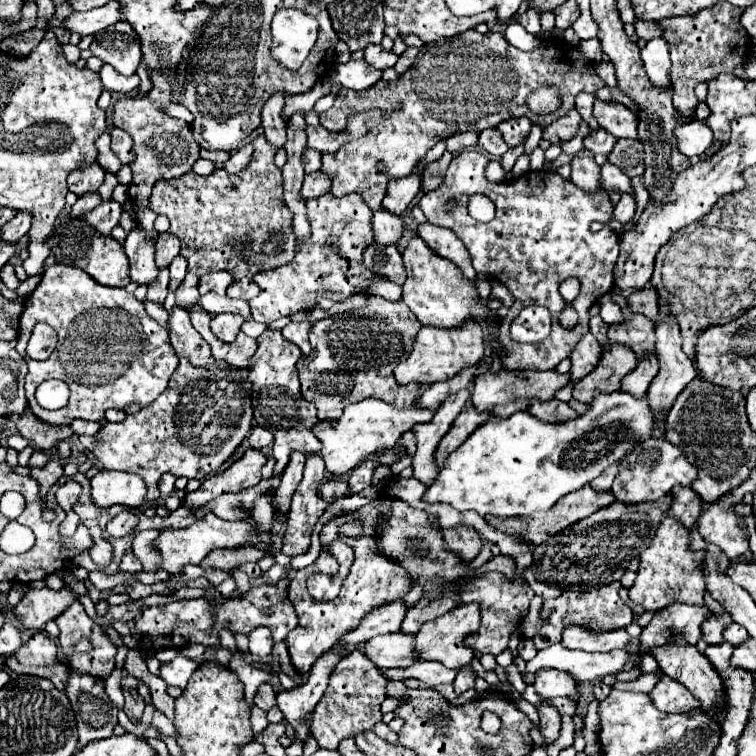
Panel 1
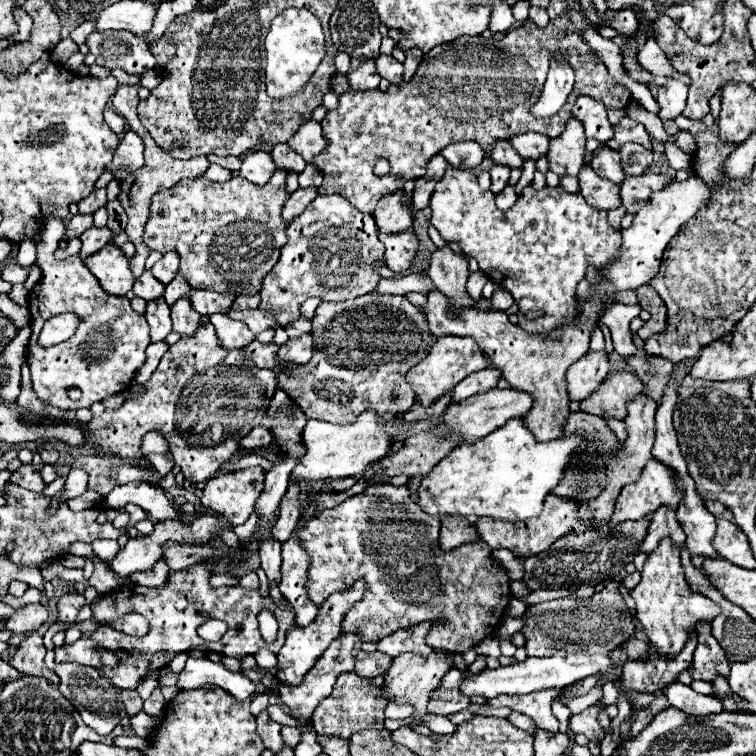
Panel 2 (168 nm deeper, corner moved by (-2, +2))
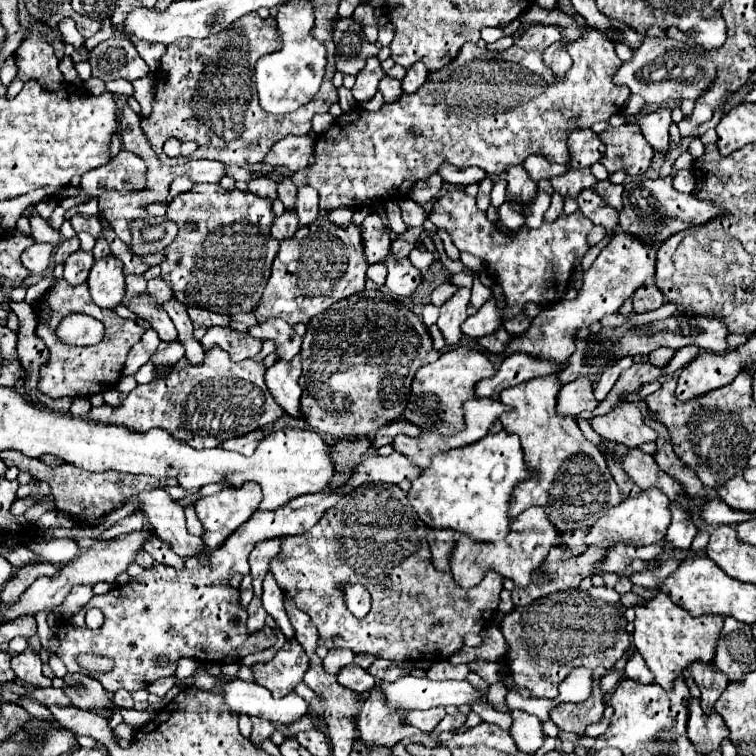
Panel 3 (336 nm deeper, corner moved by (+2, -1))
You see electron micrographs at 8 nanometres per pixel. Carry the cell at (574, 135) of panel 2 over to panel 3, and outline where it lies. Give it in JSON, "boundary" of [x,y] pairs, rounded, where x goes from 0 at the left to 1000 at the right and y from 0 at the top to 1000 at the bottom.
{"boundary":[[[755,224],[742,234],[731,234],[729,245],[731,250],[747,263],[747,261],[758,261],[763,263],[763,258],[771,250],[784,250],[787,247],[787,231],[782,229],[782,224]]]}

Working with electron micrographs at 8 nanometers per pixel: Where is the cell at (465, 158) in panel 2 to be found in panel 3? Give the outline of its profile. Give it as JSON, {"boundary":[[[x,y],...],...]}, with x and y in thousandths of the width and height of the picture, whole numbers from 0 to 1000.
{"boundary":[[[594,216],[586,218],[586,224],[581,226],[581,231],[586,231],[586,237],[597,245],[623,245],[623,242],[634,242],[639,239],[639,234],[644,234],[642,226],[631,224],[631,221],[620,221],[620,224],[607,224],[607,221],[599,221]]]}

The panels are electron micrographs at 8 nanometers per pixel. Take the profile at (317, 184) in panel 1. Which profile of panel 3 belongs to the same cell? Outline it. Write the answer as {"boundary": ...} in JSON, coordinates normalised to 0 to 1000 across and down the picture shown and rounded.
{"boundary":[[[377,279],[372,287],[366,287],[361,292],[361,300],[358,300],[358,313],[361,316],[385,316],[385,311],[390,311],[390,306],[396,303],[393,298],[393,284],[390,279]]]}

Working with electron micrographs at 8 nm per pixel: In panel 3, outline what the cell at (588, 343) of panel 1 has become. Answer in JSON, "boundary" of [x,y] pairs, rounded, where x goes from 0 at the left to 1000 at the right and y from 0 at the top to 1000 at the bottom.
{"boundary":[[[766,499],[742,512],[737,522],[737,544],[745,552],[763,552],[771,544],[784,544],[790,528],[784,525],[784,507],[776,499]]]}

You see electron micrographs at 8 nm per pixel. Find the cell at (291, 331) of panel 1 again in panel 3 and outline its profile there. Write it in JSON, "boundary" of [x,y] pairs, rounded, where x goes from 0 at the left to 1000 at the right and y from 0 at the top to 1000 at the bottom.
{"boundary":[[[396,470],[382,480],[366,478],[361,485],[356,485],[351,491],[353,512],[356,512],[358,522],[361,522],[361,528],[388,554],[398,554],[398,549],[401,549],[398,546],[398,533],[396,533],[396,528],[398,528],[396,496],[398,496],[398,475],[396,475]]]}

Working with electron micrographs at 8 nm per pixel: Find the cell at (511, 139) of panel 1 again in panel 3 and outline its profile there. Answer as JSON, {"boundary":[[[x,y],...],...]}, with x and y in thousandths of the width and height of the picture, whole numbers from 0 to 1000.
{"boundary":[[[702,205],[694,216],[692,216],[694,226],[700,229],[700,234],[705,239],[716,239],[716,237],[729,237],[734,231],[747,231],[753,226],[750,218],[737,218],[737,216],[726,216],[721,208],[716,205]]]}

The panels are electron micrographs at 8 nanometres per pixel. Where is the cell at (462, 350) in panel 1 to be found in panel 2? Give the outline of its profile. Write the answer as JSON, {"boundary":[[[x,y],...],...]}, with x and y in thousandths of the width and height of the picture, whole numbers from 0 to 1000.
{"boundary":[[[581,444],[575,450],[575,455],[570,458],[567,468],[538,492],[538,505],[544,508],[546,519],[552,521],[552,529],[560,537],[567,537],[589,519],[597,519],[602,513],[602,508],[607,508],[615,497],[620,497],[631,489],[639,489],[644,484],[647,484],[647,476],[644,476],[642,466],[628,455],[628,450],[607,447],[607,444]]]}

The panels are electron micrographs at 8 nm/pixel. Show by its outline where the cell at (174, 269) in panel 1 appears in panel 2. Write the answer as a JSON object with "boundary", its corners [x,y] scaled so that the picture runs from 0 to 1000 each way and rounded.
{"boundary":[[[234,360],[231,370],[226,376],[221,376],[221,381],[218,381],[218,399],[226,405],[231,397],[245,392],[250,384],[253,381],[247,381],[247,370],[242,370],[242,365]]]}

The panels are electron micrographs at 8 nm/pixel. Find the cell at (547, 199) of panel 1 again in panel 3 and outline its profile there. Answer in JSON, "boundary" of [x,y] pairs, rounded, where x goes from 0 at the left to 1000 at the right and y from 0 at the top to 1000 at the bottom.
{"boundary":[[[602,247],[599,253],[594,253],[594,258],[573,269],[567,290],[575,295],[575,300],[589,300],[597,308],[597,316],[607,332],[618,332],[642,345],[644,361],[668,385],[668,422],[692,414],[692,403],[697,398],[729,403],[747,390],[761,348],[779,329],[774,313],[784,303],[784,295],[769,279],[763,279],[753,287],[742,284],[731,295],[718,295],[708,306],[689,300],[687,306],[673,311],[660,308],[660,316],[655,316],[657,300],[644,292],[642,282],[634,282],[628,263],[615,258],[612,247]]]}

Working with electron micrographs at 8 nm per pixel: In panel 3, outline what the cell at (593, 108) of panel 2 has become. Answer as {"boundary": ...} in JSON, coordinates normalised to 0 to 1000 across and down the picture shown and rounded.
{"boundary":[[[766,171],[753,179],[753,197],[755,197],[755,221],[782,221],[798,208],[800,192],[795,189],[792,179],[787,179],[782,171]]]}

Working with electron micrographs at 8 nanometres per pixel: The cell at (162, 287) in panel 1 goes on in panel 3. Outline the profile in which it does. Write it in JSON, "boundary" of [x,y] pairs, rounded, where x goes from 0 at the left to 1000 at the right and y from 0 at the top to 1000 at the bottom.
{"boundary":[[[194,435],[192,443],[187,446],[184,454],[176,456],[176,462],[168,470],[168,480],[163,483],[163,496],[179,496],[194,478],[197,472],[205,467],[210,456],[210,446],[205,443],[202,435]]]}

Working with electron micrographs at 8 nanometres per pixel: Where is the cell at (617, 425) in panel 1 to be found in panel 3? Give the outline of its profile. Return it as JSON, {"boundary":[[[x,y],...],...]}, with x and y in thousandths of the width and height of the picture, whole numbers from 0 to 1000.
{"boundary":[[[663,570],[655,575],[644,575],[644,578],[623,586],[623,589],[615,589],[610,594],[597,594],[591,599],[575,602],[575,607],[570,607],[570,615],[565,620],[560,620],[557,628],[544,639],[544,647],[538,649],[538,660],[546,668],[554,687],[565,697],[599,700],[599,702],[620,708],[626,716],[652,718],[652,716],[665,713],[673,705],[676,687],[671,687],[673,684],[671,673],[673,673],[676,649],[684,639],[694,636],[700,628],[702,628],[702,623],[694,615],[687,578]]]}

